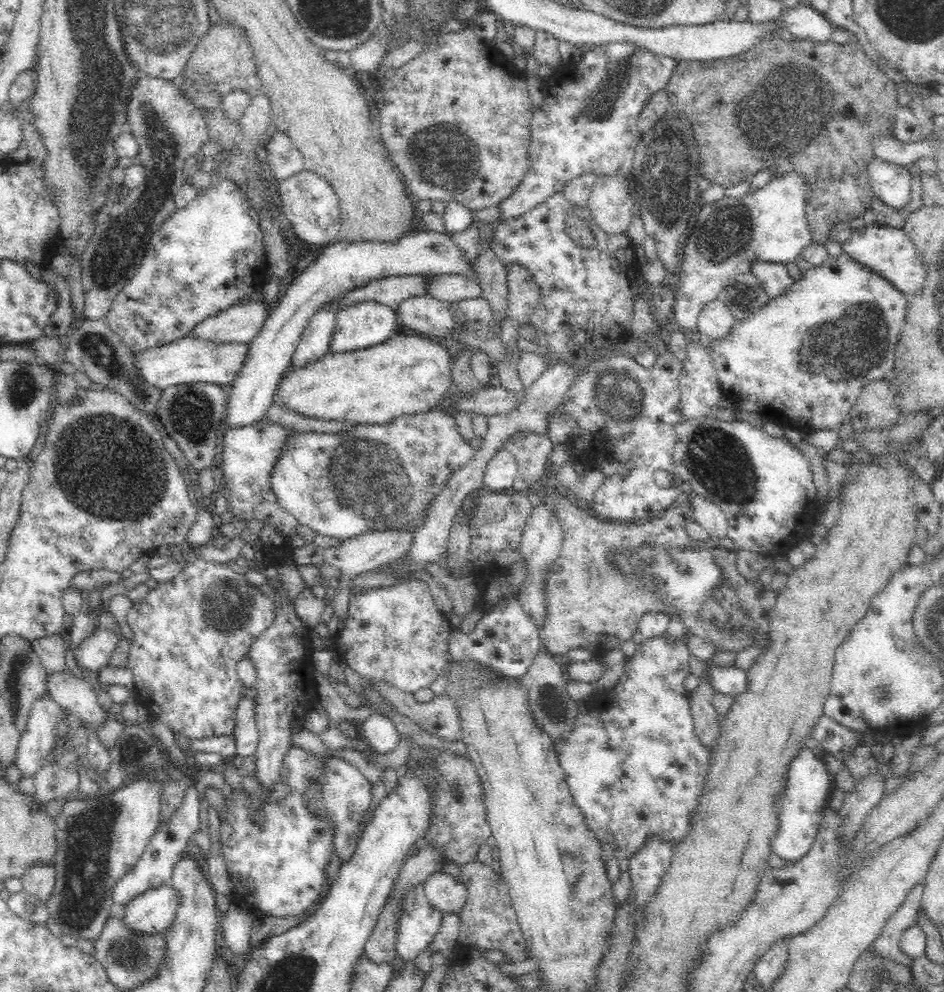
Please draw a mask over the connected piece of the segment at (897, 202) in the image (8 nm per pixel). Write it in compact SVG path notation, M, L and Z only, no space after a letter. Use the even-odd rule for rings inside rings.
M874 157L867 168L869 183L874 195L886 205L903 212L910 202L912 175L904 166L885 162Z

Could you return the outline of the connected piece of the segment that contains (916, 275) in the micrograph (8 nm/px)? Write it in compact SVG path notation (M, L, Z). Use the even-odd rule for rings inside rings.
M880 224L866 225L859 229L852 229L850 238L841 244L842 253L851 260L881 276L903 295L914 294L925 279L922 261L916 254L916 249L903 227L894 228Z

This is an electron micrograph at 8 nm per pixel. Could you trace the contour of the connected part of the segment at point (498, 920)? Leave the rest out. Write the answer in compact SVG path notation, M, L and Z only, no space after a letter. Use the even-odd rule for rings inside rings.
M476 860L461 868L458 882L467 893L466 904L459 913L460 930L457 940L462 946L500 950L504 953L505 961L525 960L526 939L520 929L519 919L503 878L496 875L491 866Z

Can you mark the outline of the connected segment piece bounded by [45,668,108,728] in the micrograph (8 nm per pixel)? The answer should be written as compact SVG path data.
M66 668L47 673L46 680L45 694L68 713L80 718L83 724L96 728L108 719L106 711L98 704L97 691L89 679L81 679Z

